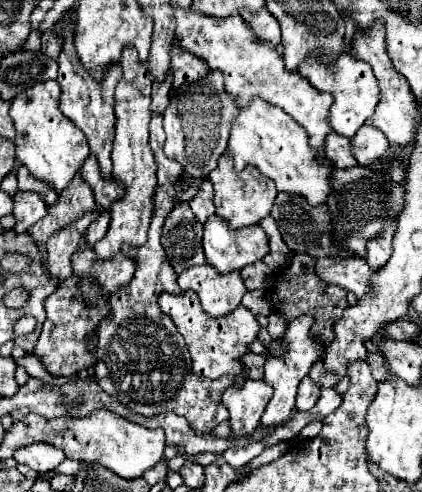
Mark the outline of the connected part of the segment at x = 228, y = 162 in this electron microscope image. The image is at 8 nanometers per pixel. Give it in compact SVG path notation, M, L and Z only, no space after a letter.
M223 152L219 158L217 168L207 176L215 188L215 206L217 214L229 222L229 228L245 228L259 224L273 206L273 200L277 196L277 188L273 180L267 180L257 168L245 168L243 172L235 172L233 168L233 158L229 152Z

